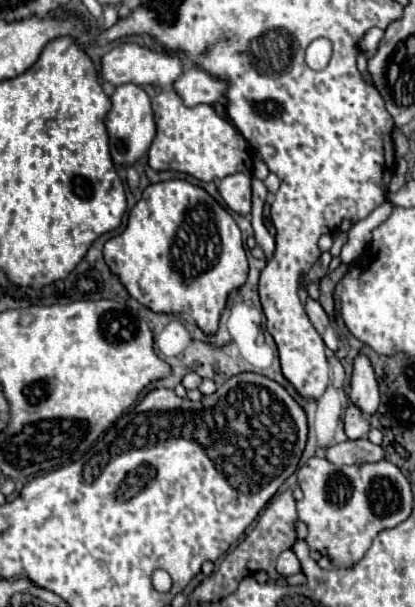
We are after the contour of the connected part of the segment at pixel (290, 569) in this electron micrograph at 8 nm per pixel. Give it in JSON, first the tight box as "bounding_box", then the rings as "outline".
{"bounding_box":[276,550,300,576],"outline":[[[284,550],[280,556],[278,556],[278,566],[276,570],[282,574],[282,576],[290,576],[290,574],[298,574],[300,572],[300,562],[296,558],[296,554],[292,550]]]}

